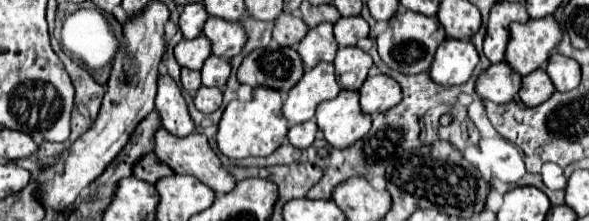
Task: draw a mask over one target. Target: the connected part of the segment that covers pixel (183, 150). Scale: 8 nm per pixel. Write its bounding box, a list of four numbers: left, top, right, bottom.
[154,127,236,193]

